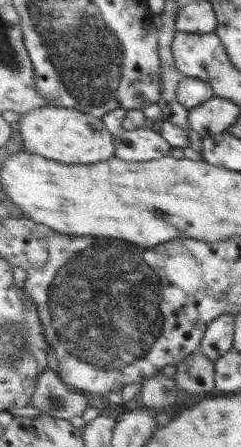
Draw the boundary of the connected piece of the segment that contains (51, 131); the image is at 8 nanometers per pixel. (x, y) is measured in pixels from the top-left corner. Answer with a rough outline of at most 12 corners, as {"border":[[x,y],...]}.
{"border":[[84,111],[22,115],[24,150],[58,163],[114,158],[115,136]]}

